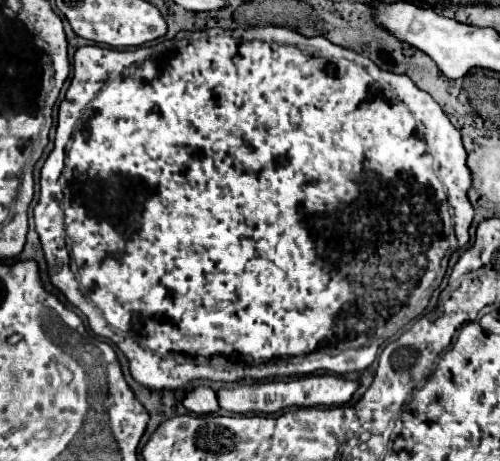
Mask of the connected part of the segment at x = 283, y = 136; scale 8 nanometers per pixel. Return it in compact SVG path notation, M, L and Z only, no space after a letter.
M275 25L251 27L251 29L237 29L235 35L215 35L215 37L211 37L209 33L199 31L199 33L191 33L191 37L161 41L155 47L139 47L139 49L117 51L117 49L101 47L101 45L85 45L85 47L79 47L75 51L73 79L71 79L71 85L65 93L65 99L59 105L59 123L57 123L57 133L55 133L55 147L49 153L49 157L47 157L43 169L41 169L41 193L39 193L39 201L35 205L35 229L39 233L39 239L41 239L47 263L49 263L51 283L77 309L81 309L81 313L89 319L89 325L97 335L107 337L109 341L113 341L125 353L125 357L129 359L129 369L131 369L133 379L137 383L149 387L149 389L169 389L169 391L173 391L173 389L185 387L193 379L209 379L209 381L239 381L239 379L247 379L247 377L251 377L251 379L271 379L271 377L281 377L281 375L310 375L319 370L343 375L343 373L349 373L350 371L367 369L377 357L379 343L385 343L397 331L403 331L405 325L411 319L415 319L423 313L423 309L427 307L433 291L441 285L441 281L445 277L445 269L447 269L445 261L449 261L449 255L455 249L465 247L467 241L469 241L467 231L469 231L469 225L473 221L473 205L471 205L467 193L471 189L471 183L473 183L473 175L467 167L467 153L463 149L459 129L455 129L451 125L451 121L441 111L441 107L433 101L433 97L427 91L419 89L407 75L395 75L395 73L389 73L389 71L381 71L369 59L365 59L365 57L361 57L353 51L347 51L345 47L333 45L329 39L325 39L321 35L305 37L305 35L301 35L293 29L287 29L287 27L275 27Z

